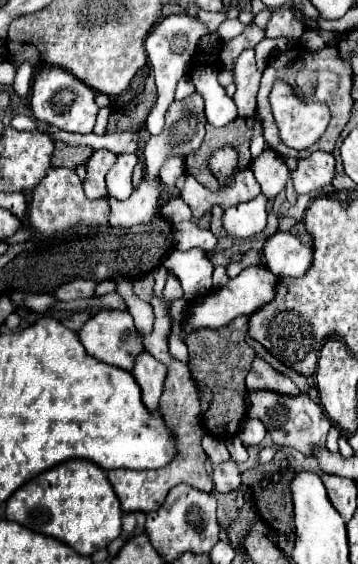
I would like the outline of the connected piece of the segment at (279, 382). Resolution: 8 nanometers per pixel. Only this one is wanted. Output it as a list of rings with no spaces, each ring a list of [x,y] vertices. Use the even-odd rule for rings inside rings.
[[[261,357],[253,361],[253,367],[247,375],[247,389],[249,391],[275,391],[279,395],[299,395],[301,393],[289,377],[277,373]]]

